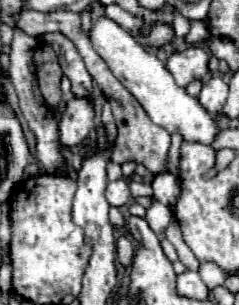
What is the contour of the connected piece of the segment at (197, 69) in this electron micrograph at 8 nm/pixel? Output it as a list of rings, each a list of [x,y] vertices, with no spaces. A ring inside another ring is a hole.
[[[190,46],[182,52],[174,52],[168,60],[168,72],[174,76],[176,84],[186,88],[194,78],[202,80],[208,74],[208,52],[200,46]]]

